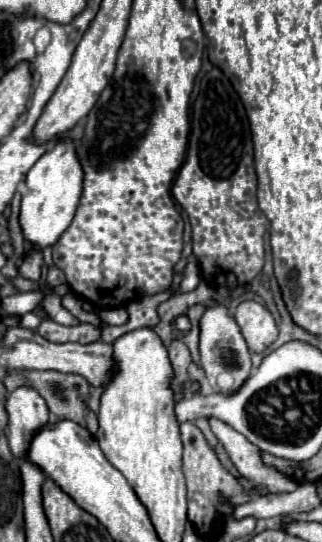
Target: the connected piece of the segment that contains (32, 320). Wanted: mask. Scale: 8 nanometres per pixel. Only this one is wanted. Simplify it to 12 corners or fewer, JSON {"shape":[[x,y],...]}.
{"shape":[[30,312],[18,318],[18,326],[36,330],[42,316]]}

